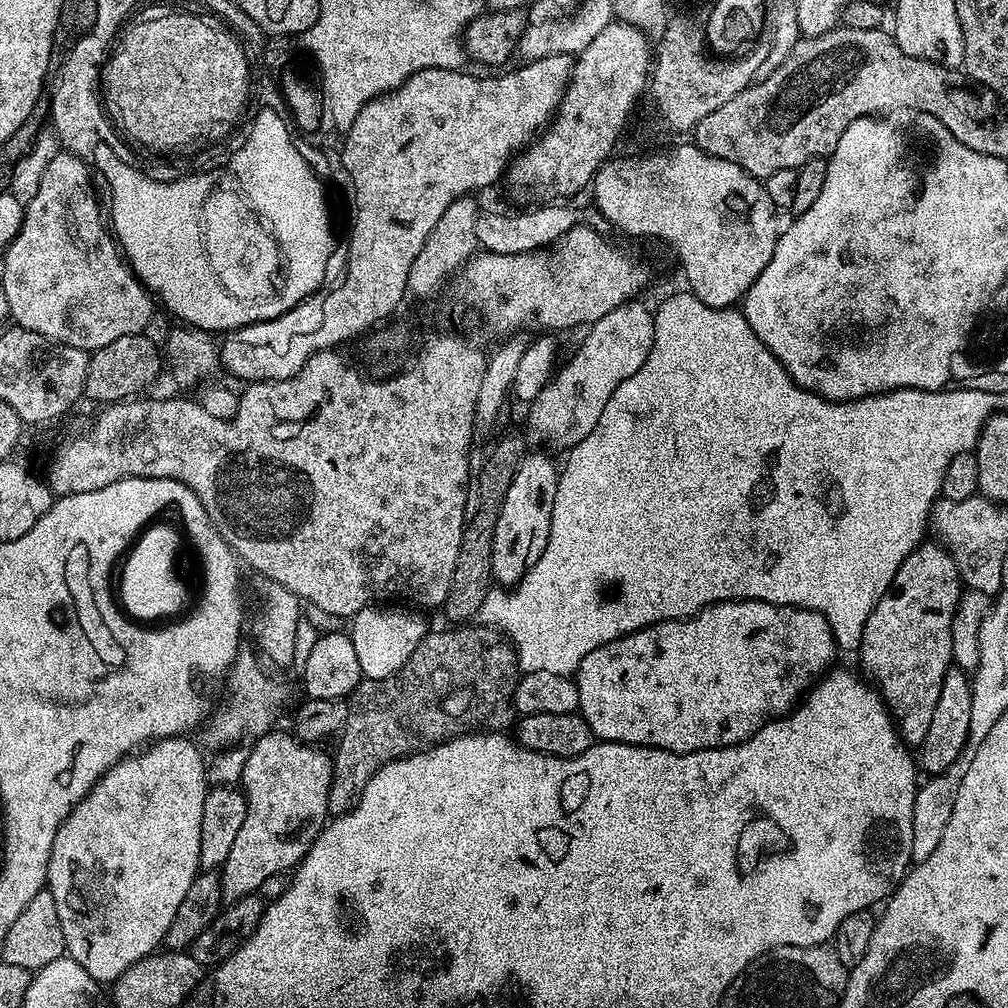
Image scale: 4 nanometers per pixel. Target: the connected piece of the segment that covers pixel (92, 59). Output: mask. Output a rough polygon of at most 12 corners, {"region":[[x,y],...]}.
{"region":[[94,22],[63,53],[50,127],[89,161],[126,144],[104,111],[102,76],[118,33]]}

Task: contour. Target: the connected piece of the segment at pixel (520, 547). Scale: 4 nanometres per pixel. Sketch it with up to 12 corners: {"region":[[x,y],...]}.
{"region":[[525,451],[494,522],[492,578],[519,584],[550,538],[560,474]]}

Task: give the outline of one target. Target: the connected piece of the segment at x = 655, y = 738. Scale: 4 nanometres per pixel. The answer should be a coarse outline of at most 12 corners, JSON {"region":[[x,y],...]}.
{"region":[[723,600],[590,650],[600,742],[729,748],[838,656],[822,614]]}

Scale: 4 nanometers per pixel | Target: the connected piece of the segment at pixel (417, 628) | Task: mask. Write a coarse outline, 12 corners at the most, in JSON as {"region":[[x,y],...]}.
{"region":[[373,603],[350,620],[358,666],[393,676],[430,631]]}

